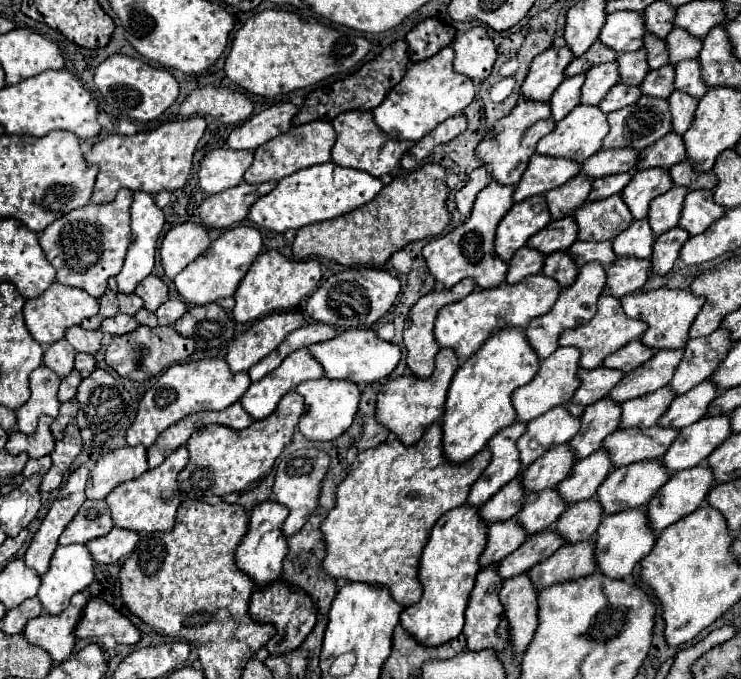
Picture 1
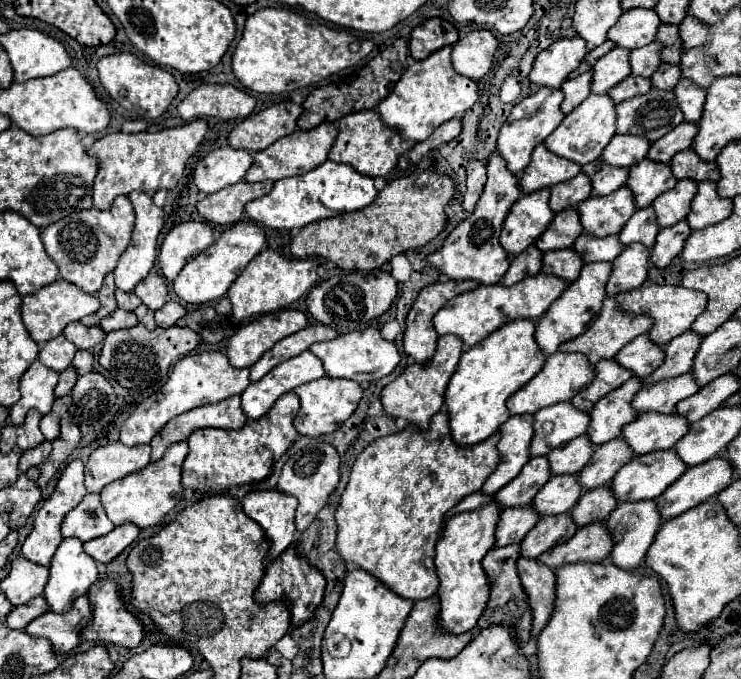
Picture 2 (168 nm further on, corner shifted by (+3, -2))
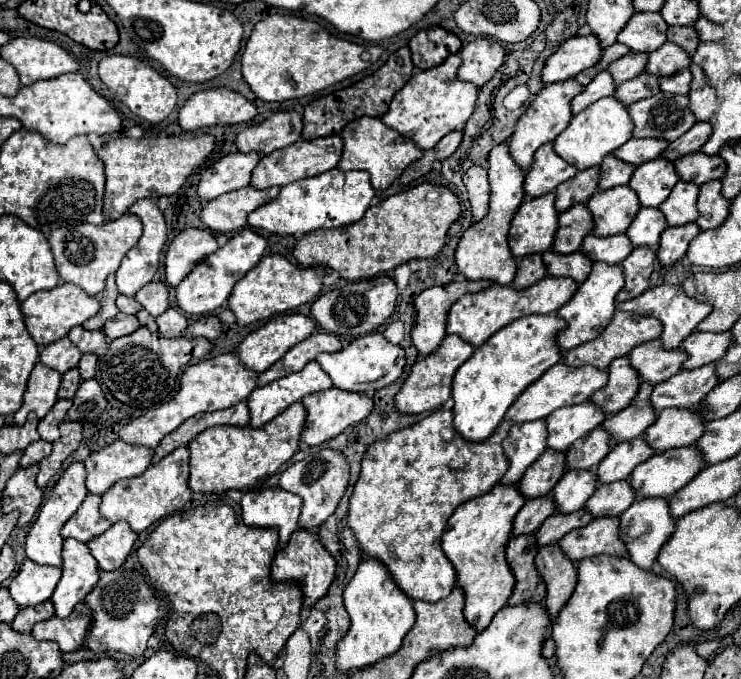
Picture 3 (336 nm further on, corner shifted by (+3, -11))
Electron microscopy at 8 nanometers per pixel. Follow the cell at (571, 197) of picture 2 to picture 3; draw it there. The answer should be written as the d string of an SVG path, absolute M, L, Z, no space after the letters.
M599 166L577 172L571 180L557 186L557 210L565 212L575 204L585 204L595 192L599 184Z

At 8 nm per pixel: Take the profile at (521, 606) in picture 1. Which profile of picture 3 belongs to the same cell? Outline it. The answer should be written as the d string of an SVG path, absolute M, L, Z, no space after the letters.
M559 544L541 546L535 562L539 564L539 574L547 584L545 604L549 616L555 616L567 604L577 586L577 564L563 554Z

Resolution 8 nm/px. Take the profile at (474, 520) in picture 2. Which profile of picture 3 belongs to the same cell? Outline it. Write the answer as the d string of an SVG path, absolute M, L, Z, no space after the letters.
M495 484L487 494L461 504L449 518L449 528L443 532L443 550L457 568L459 586L465 588L465 618L479 632L489 626L515 588L515 576L505 558L505 548L511 538L513 518L523 504L525 496L517 484Z

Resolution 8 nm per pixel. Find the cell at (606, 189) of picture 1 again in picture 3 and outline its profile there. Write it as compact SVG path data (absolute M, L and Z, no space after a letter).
M607 154L601 162L601 180L599 180L599 190L609 190L619 184L629 184L635 168L633 164L627 164L619 160L615 154Z

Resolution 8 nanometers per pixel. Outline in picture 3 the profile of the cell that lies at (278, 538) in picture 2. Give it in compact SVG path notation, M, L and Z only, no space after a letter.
M269 488L261 494L245 492L241 498L243 522L247 526L277 528L279 548L285 548L301 514L301 500L283 488Z

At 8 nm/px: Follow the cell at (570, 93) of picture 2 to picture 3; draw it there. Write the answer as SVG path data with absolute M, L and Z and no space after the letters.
M609 70L599 72L599 74L591 80L591 84L585 86L583 92L575 96L575 100L573 100L573 114L585 110L589 104L597 102L599 98L613 96L613 92L615 92L615 84L613 84L611 72L609 72Z

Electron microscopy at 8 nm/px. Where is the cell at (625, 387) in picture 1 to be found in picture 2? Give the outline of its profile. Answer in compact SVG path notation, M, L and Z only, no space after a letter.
M687 331L671 339L669 349L665 353L665 361L641 385L653 385L663 379L671 379L677 375L685 375L685 371L691 371L691 363L699 349L699 343L701 343L701 335L695 335L693 331Z

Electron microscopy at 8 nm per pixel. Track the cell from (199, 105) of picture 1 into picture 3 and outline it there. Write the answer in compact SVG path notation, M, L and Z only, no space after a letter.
M213 88L195 92L179 108L179 126L185 132L215 124L241 124L253 120L257 108L239 92L229 88Z

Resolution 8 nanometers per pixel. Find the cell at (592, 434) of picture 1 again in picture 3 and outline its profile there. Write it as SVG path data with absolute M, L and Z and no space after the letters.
M643 382L633 404L601 424L605 430L609 430L613 444L643 436L645 430L657 420L655 408L651 408L651 400L649 400L651 390L653 386L649 382Z

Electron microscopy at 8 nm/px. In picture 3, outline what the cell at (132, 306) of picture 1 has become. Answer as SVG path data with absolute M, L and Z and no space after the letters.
M119 296L117 298L117 308L125 314L137 314L141 310L141 304L135 300L135 298L129 298L129 296Z

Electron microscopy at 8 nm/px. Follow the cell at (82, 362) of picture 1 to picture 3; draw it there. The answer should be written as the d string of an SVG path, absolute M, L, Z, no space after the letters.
M83 354L83 358L79 360L79 372L81 372L81 380L89 380L95 376L97 370L97 356L95 354Z

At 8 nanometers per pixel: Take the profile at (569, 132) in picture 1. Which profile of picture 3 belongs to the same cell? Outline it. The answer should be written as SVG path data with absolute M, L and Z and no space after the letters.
M607 96L603 100L597 100L593 106L585 108L583 112L575 114L563 134L557 136L555 152L569 164L573 164L577 170L585 170L589 166L599 166L603 156L623 146L633 134L633 120L627 112L627 106L623 106L615 96Z

